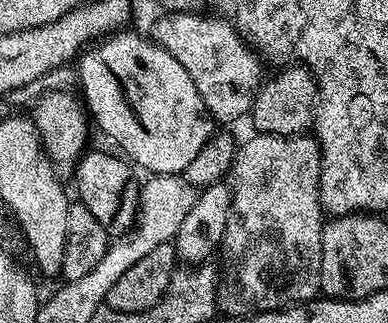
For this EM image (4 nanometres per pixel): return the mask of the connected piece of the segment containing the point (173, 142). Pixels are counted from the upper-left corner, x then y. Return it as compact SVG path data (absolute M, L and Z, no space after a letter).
M117 30L80 53L79 91L86 111L95 127L97 124L103 135L114 138L121 153L137 169L145 168L145 173L158 176L183 174L186 166L194 162L198 150L202 150L202 146L206 146L211 138L214 131L213 117L208 115L208 110L204 107L202 94L198 94L198 86L194 86L194 78L186 74L186 66L182 66L182 62L178 62L174 54L158 46L147 35L139 36L136 32L128 31Z

